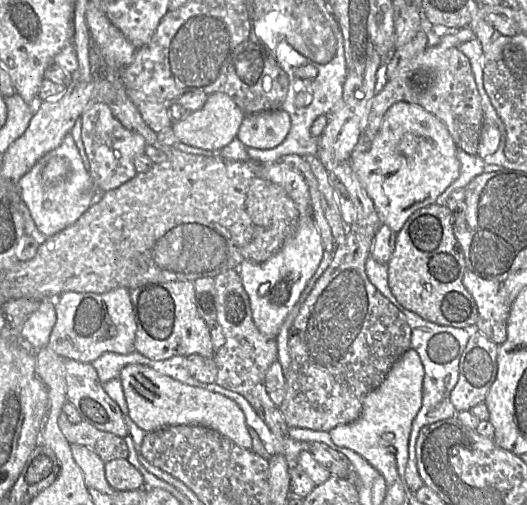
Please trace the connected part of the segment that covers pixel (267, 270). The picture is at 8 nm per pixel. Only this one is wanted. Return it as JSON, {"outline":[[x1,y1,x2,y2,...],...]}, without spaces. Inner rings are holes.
{"outline":[[280,162,255,164,256,173,284,188,299,212,294,233,277,253,265,262,243,261,238,267,242,284,250,300,252,317,256,327,264,335,276,338,285,318,316,271,324,250,317,225,313,219,308,186,303,177]]}

